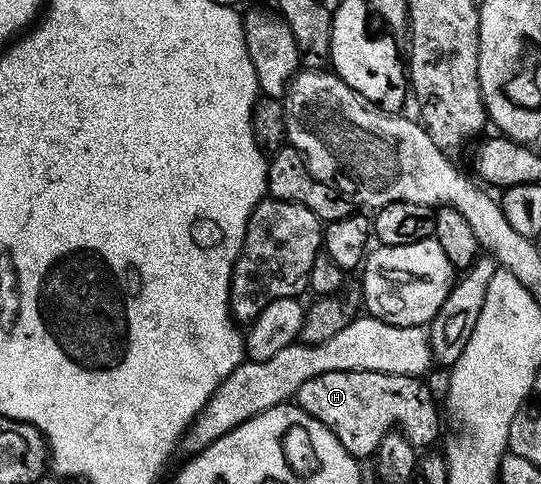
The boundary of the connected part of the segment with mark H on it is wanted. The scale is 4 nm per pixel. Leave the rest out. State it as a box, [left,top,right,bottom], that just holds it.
[295,371,441,461]

